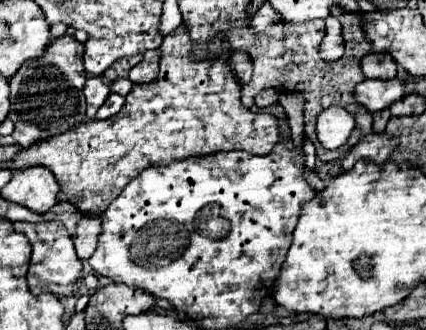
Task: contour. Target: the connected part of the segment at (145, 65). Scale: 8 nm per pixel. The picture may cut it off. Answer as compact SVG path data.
M159 49L144 53L142 61L130 71L132 83L148 83L148 81L154 81L159 72L160 58L161 51Z

